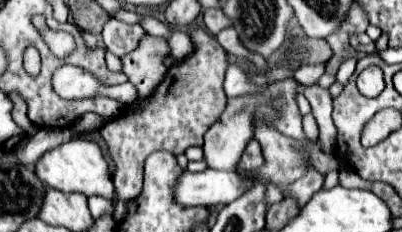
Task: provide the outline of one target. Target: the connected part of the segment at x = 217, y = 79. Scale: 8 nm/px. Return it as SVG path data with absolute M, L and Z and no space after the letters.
M191 30L191 42L197 50L167 70L167 76L141 112L113 120L99 130L115 162L113 184L117 188L117 198L137 198L141 194L143 162L149 154L157 150L183 154L191 146L203 146L203 134L225 110L227 96L223 92L223 78L227 70L227 52L219 46L215 36L205 30Z

